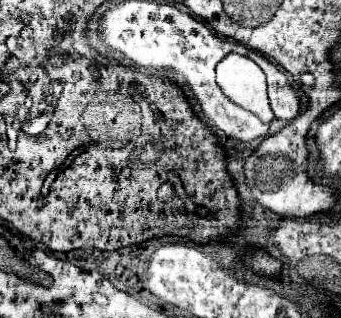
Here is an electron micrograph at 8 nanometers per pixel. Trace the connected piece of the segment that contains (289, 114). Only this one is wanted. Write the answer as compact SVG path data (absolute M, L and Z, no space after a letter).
M286 83L286 91L282 91L282 103L280 103L280 87L268 87L267 92L275 117L292 121L300 113L300 97L290 87L290 83Z

